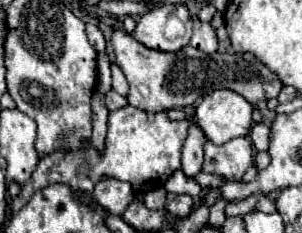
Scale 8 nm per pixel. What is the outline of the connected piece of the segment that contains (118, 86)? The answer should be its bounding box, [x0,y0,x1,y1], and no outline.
[111,64,129,96]

